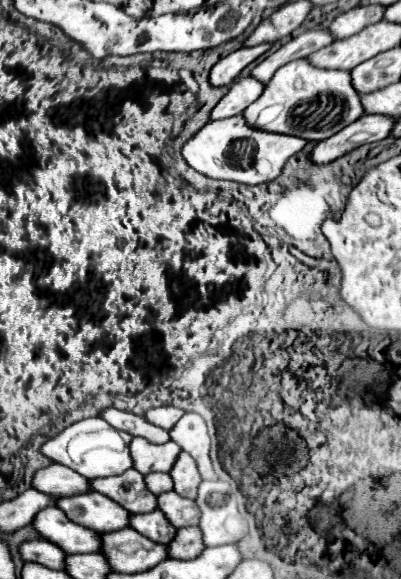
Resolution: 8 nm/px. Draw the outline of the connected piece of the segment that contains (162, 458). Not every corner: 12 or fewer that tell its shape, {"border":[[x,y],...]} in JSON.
{"border":[[172,440],[130,444],[138,472],[170,472],[182,448]]}

